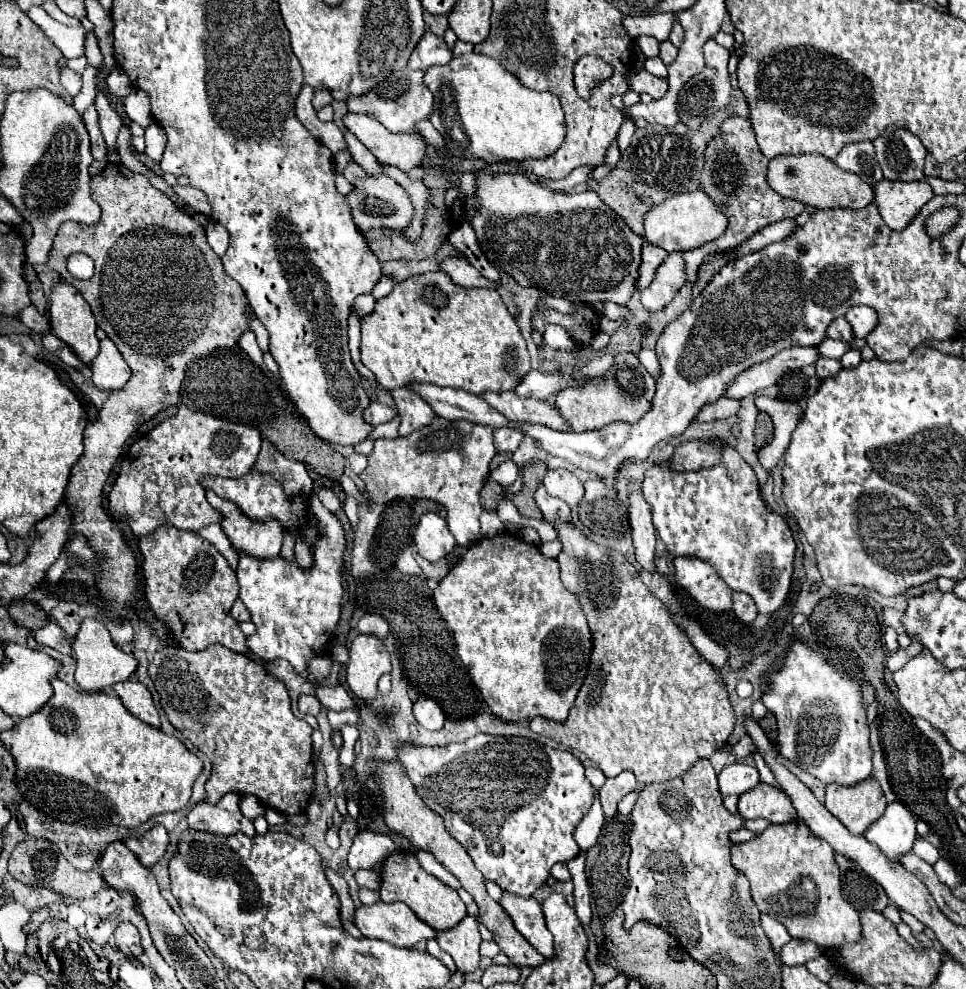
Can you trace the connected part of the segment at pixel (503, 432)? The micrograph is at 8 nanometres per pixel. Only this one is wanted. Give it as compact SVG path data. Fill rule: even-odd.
M499 428L499 430L495 430L493 438L495 438L499 452L513 452L513 450L517 450L519 442L523 440L523 434L513 428Z

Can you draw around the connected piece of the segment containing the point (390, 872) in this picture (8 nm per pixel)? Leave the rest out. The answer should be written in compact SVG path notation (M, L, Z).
M393 852L381 868L381 900L383 902L403 902L407 904L423 922L427 922L435 930L449 930L457 926L465 918L465 904L461 902L459 894L445 886L435 876L427 874L421 864L417 862L415 854L409 852Z

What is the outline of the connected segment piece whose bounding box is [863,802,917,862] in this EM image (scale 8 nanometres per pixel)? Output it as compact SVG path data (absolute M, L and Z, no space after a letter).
M891 802L887 804L885 814L873 822L863 836L895 862L901 858L901 854L907 854L913 848L917 838L915 818L901 802Z

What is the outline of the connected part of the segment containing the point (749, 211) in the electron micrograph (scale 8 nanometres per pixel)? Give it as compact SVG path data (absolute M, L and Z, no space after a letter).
M739 116L725 120L723 126L721 126L721 132L709 142L709 146L705 150L705 168L703 168L703 174L701 174L701 188L723 208L723 212L729 218L729 226L719 240L709 242L701 248L695 248L695 250L689 250L689 252L683 254L685 270L687 270L687 282L663 310L650 315L648 324L651 332L643 336L643 347L654 349L662 331L660 324L663 324L664 330L669 323L688 308L692 302L691 288L695 278L697 278L697 268L699 268L697 264L701 264L707 254L713 254L717 250L733 248L739 242L743 242L745 238L749 238L751 234L755 234L757 230L761 230L763 226L785 220L785 218L795 218L805 210L805 204L801 204L797 200L787 200L787 198L779 196L777 192L773 192L769 188L769 184L765 180L767 164L769 164L769 160L761 154L761 150L757 146L751 122L747 118L739 118Z

